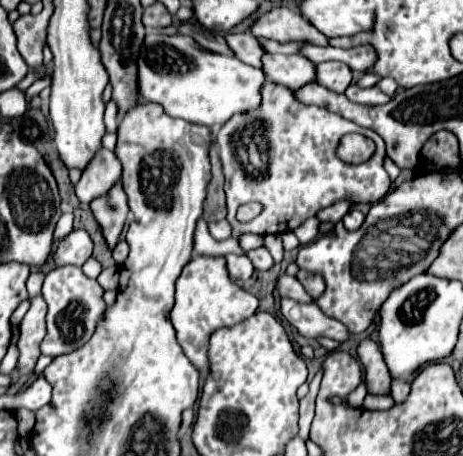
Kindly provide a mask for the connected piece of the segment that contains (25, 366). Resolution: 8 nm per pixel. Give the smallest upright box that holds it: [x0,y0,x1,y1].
[17,296,47,376]

